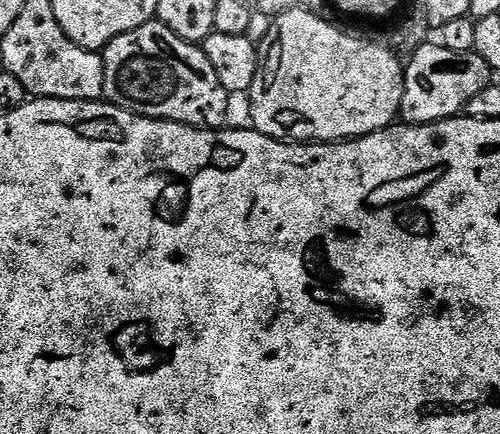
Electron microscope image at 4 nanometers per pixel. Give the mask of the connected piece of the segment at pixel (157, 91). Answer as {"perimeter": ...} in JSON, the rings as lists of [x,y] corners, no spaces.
{"perimeter":[[[159,20],[119,34],[104,47],[102,57],[104,98],[112,105],[139,108],[145,115],[187,126],[220,128],[225,125],[230,95],[222,88],[222,80],[218,80],[210,60],[206,60],[197,43],[174,36]]]}

